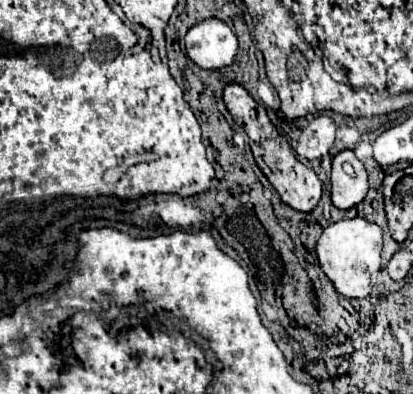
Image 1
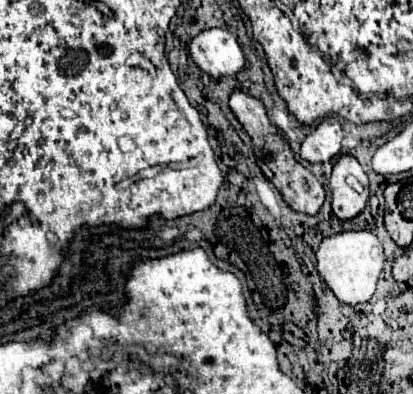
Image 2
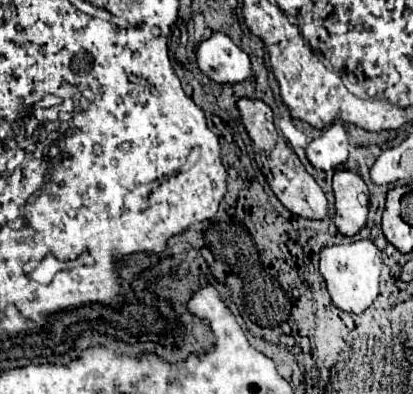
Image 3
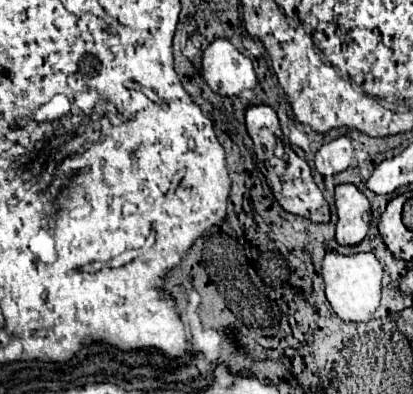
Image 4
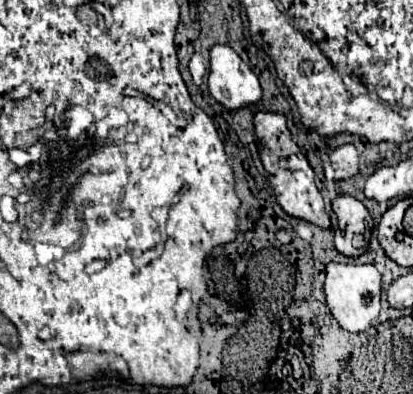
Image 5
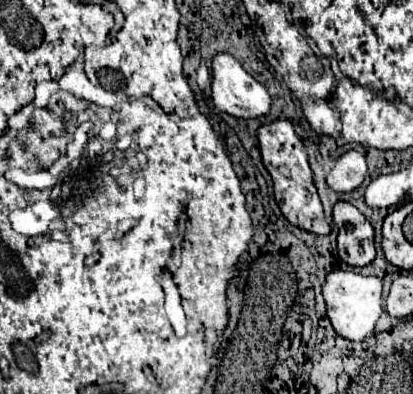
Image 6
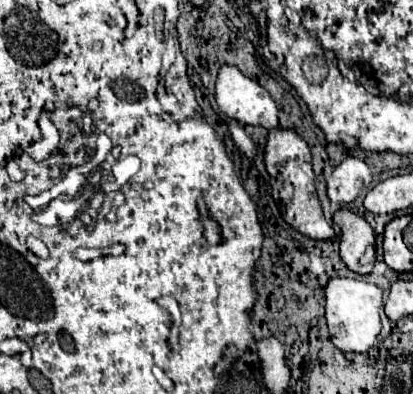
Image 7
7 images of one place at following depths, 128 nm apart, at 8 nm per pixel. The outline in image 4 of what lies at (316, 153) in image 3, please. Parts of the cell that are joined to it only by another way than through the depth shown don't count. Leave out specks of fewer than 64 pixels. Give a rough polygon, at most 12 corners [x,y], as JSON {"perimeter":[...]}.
{"perimeter":[[336,138],[318,150],[316,171],[326,176],[352,164],[350,138]]}

